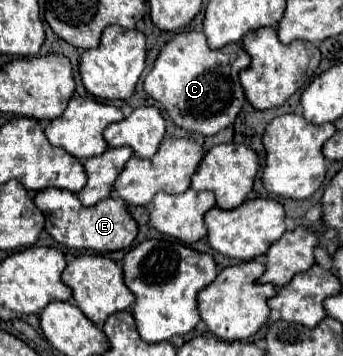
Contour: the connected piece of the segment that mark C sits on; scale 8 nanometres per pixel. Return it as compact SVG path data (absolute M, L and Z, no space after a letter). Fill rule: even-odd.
M180 32L160 50L152 72L144 80L144 90L164 106L178 128L202 136L214 136L234 122L246 100L238 74L248 64L250 58L240 44L210 50L202 32Z

